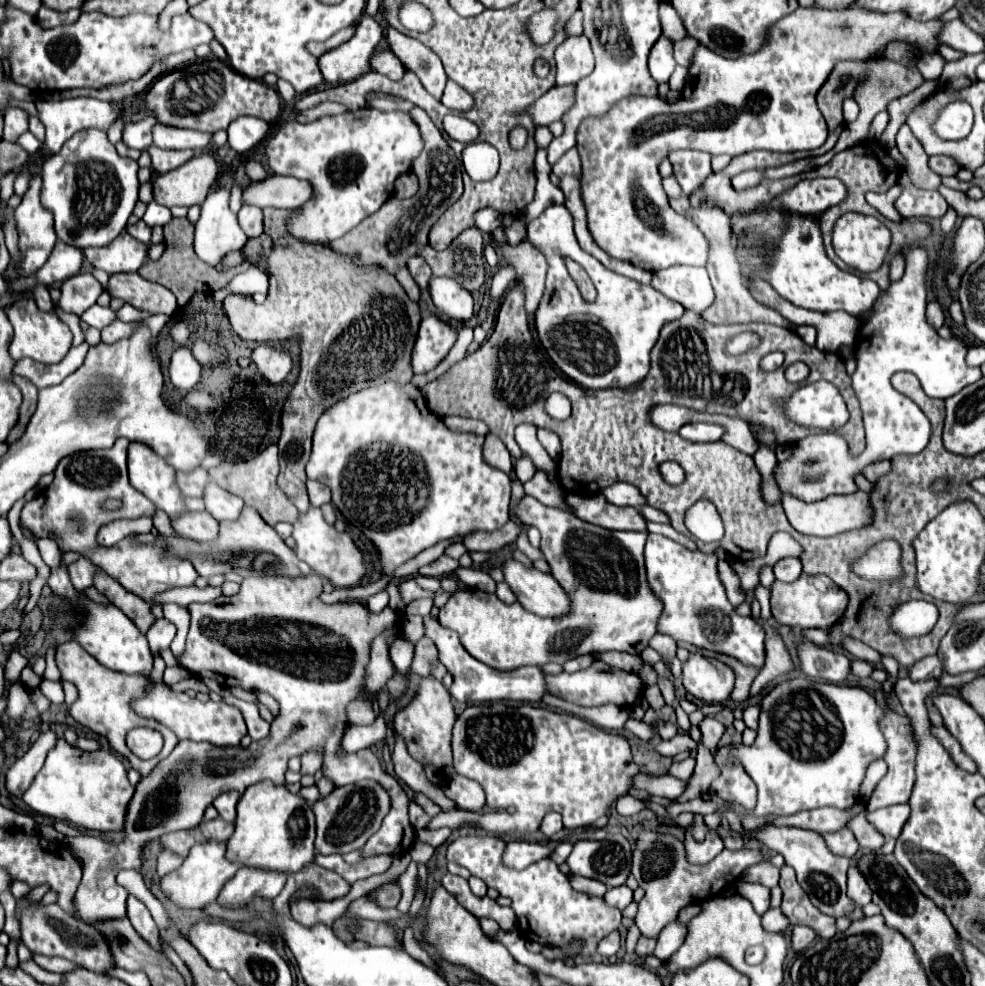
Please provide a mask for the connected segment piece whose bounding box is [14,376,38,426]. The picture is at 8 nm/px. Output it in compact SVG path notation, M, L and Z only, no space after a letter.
M14 376L14 384L20 388L22 392L22 406L20 406L20 416L18 416L18 424L26 426L26 422L30 420L30 416L36 410L36 398L38 398L38 390L24 378Z

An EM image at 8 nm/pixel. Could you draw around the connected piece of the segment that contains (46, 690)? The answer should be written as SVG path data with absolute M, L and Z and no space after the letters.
M42 680L38 690L52 702L52 704L62 704L64 702L64 692L62 692L62 684L60 682L48 682Z

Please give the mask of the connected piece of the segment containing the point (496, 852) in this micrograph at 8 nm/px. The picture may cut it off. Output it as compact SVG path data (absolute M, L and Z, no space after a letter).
M464 834L448 844L448 860L456 860L460 866L468 868L472 876L484 880L488 888L494 888L500 892L500 896L512 900L512 910L516 912L516 930L524 940L540 942L542 946L562 946L580 936L584 942L581 955L588 957L595 954L596 946L604 936L618 930L622 922L621 912L606 906L602 898L576 892L552 858L544 858L524 870L516 870L502 862L504 850L506 842L498 836Z

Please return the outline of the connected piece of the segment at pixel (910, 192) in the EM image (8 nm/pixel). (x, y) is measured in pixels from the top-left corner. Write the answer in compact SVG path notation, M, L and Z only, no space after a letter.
M902 172L898 176L898 186L902 188L902 194L896 200L898 214L908 220L910 216L930 216L930 218L942 218L948 210L948 204L936 190L924 190L914 186L908 180L908 174Z

